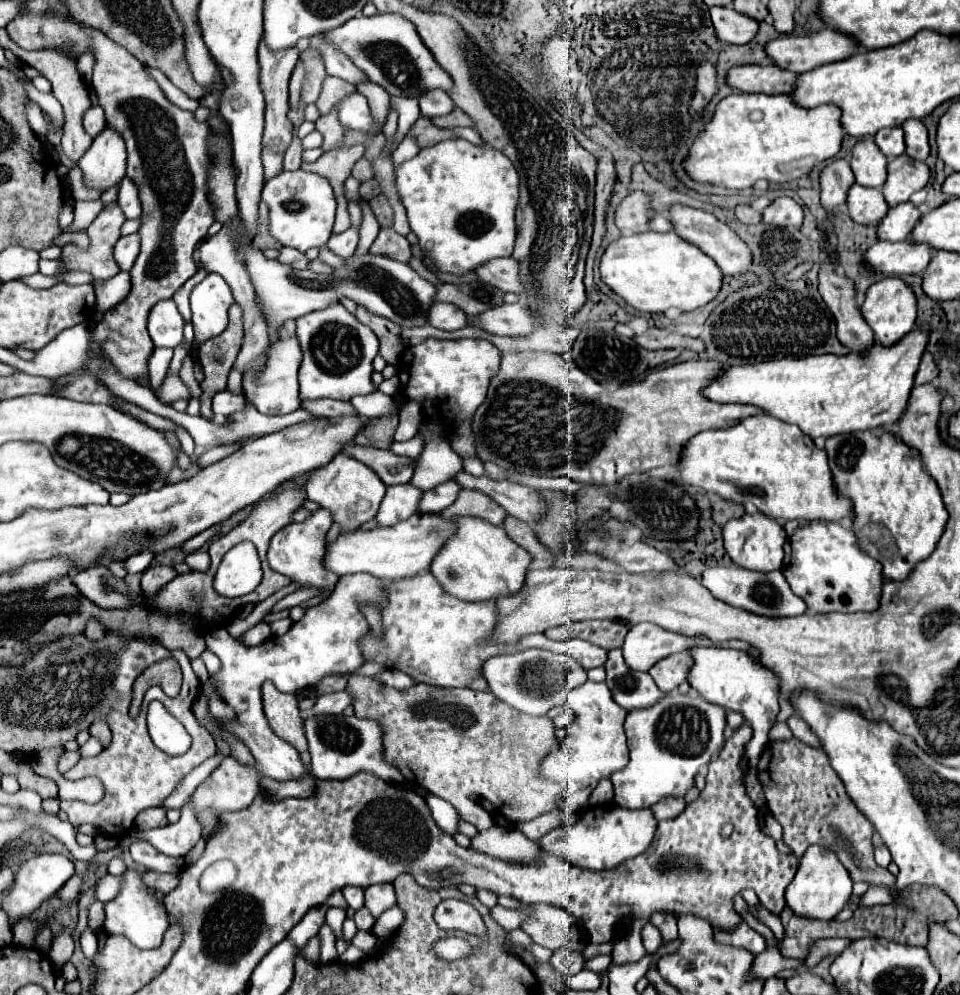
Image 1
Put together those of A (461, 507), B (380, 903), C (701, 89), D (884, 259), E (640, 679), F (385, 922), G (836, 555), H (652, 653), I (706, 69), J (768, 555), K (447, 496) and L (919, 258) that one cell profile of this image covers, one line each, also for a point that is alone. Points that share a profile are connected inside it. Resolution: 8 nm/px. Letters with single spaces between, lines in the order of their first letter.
A
B
C I
D L
E
F
G
H
J
K

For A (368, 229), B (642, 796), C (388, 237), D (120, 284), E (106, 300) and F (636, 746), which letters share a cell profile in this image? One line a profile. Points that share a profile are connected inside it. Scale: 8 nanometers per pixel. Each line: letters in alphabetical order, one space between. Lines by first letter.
A
B F
C
D E

